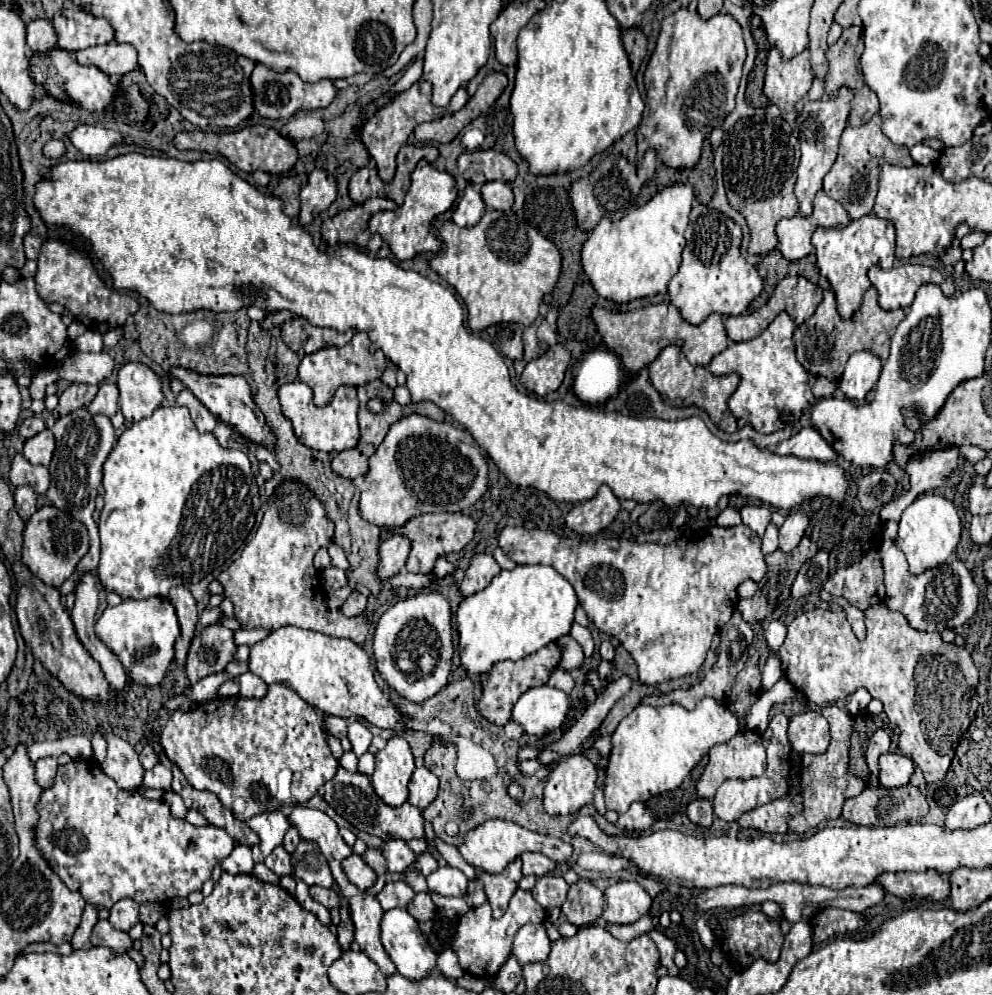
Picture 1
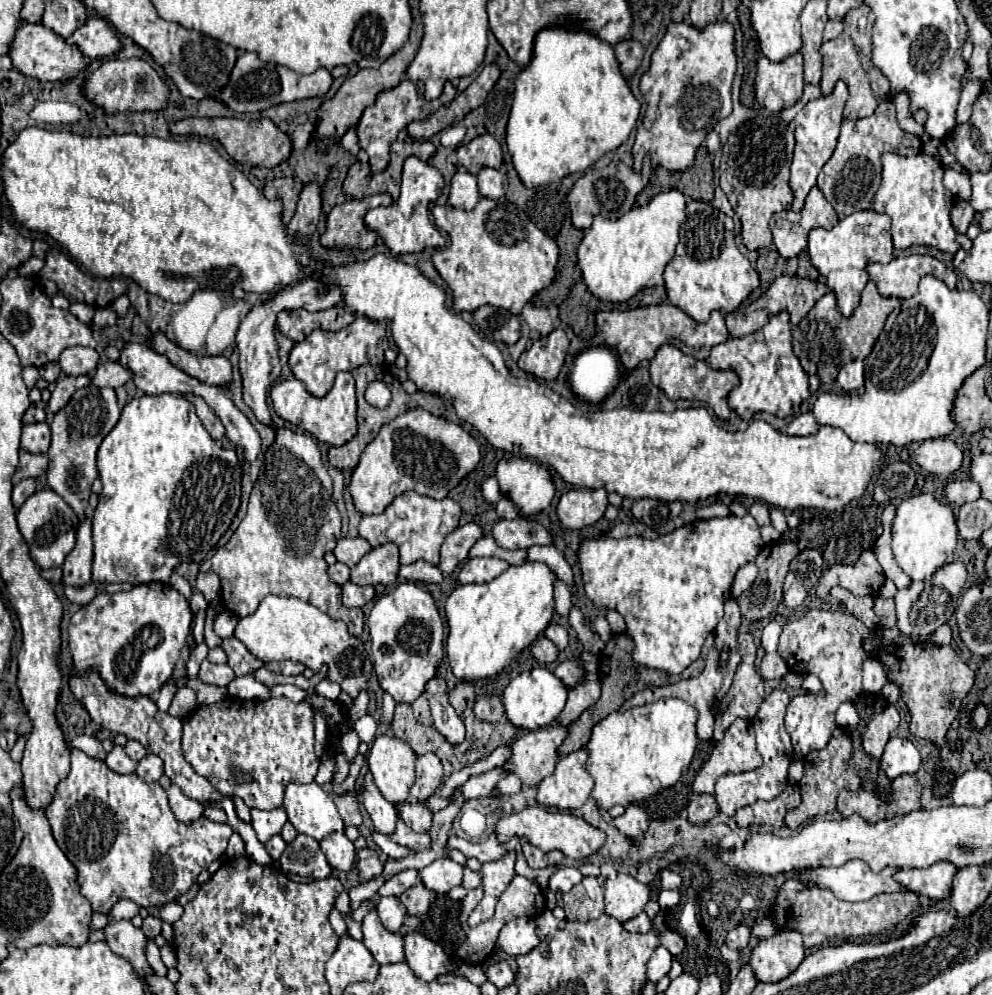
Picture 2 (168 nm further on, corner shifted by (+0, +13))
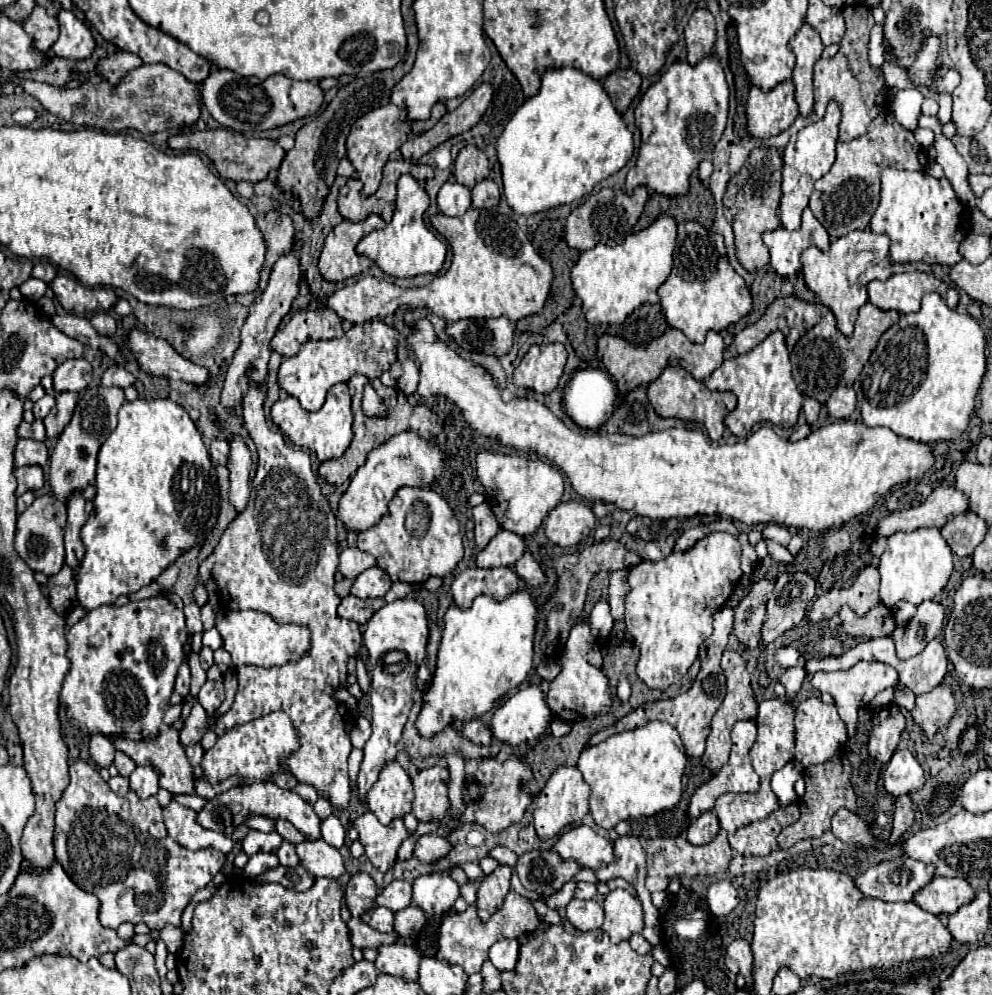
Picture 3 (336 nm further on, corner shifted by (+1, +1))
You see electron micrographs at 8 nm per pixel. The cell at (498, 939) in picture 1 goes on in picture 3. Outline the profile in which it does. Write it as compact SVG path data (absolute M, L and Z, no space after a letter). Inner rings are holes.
M510 891L502 903L502 907L486 921L486 923L480 923L478 921L478 915L476 915L476 905L468 905L468 909L464 913L448 913L442 921L442 927L440 927L440 935L438 935L438 953L436 953L436 959L446 959L448 963L454 963L454 965L460 965L466 975L472 975L472 973L478 973L482 963L488 959L488 949L504 939L504 937L520 937L524 933L532 933L536 931L540 923L540 917L532 905L530 899Z

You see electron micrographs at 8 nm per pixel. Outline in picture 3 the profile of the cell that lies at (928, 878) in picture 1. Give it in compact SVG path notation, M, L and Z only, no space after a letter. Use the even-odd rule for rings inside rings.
M934 877L926 887L922 887L916 895L914 895L914 903L934 915L952 915L958 911L960 905L968 903L974 899L974 889L960 877Z

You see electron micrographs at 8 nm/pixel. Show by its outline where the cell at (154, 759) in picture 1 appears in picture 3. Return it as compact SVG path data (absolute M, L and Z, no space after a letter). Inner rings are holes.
M122 751L116 753L114 765L116 765L116 769L118 769L118 773L120 773L122 777L128 777L128 775L136 769L136 763L134 763L126 753L122 753Z

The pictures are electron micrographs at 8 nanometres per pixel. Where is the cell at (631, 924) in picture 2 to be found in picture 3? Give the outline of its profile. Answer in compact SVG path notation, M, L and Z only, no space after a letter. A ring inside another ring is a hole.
M634 933L632 937L630 937L630 945L632 945L632 949L636 951L636 953L640 953L640 955L646 955L646 953L650 953L650 943L640 935L640 933Z

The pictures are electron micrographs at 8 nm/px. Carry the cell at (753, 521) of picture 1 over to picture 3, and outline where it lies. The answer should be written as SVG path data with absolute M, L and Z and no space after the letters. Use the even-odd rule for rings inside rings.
M766 539L766 545L768 545L768 553L770 553L770 557L774 559L774 561L780 561L780 563L792 563L792 553L786 549L786 547L782 547L782 545L778 545L778 543L774 543L774 541L770 541L770 539Z

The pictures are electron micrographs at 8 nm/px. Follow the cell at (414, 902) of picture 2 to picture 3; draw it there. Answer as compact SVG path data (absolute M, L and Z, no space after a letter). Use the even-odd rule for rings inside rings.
M408 905L406 909L396 913L396 921L394 921L394 931L402 937L402 939L414 939L420 929L424 927L426 917L424 911L418 905Z

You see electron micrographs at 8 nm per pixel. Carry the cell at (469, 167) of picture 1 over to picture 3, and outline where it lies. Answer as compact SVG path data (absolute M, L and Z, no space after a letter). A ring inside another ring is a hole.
M466 145L456 161L454 161L454 179L468 189L472 189L478 181L486 179L490 173L490 163L486 153L476 145Z

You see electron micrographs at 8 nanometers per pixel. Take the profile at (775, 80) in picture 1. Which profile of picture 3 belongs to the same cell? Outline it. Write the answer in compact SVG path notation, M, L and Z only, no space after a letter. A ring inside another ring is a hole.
M782 81L774 89L764 91L760 87L750 89L746 103L748 131L754 137L770 137L788 129L798 117L798 103L794 99L794 83Z

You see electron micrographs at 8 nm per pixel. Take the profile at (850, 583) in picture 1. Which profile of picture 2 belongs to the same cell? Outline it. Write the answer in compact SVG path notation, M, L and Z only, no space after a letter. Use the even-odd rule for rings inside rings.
M863 551L859 561L853 565L833 565L819 581L817 597L825 599L831 587L841 585L855 595L879 595L879 587L885 581L885 573L873 551Z

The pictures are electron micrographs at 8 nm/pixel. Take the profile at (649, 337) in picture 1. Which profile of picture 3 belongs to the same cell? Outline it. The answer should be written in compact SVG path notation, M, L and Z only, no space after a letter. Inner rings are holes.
M666 329L660 337L648 341L646 345L634 345L618 335L608 335L604 333L598 339L598 351L602 353L602 363L606 367L606 371L614 377L618 391L620 393L628 393L630 389L636 389L638 385L648 385L652 383L660 371L668 365L680 365L680 367L688 367L688 371L692 373L694 379L708 379L710 373L722 363L722 355L724 355L724 339L720 337L720 333L710 331L706 335L704 343L692 343L688 341L688 337L678 331L678 329Z

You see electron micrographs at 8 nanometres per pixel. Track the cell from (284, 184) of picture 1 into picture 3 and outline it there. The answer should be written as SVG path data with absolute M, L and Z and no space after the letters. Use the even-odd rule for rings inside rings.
M270 209L258 221L260 221L258 225L266 237L266 245L268 245L266 269L262 269L262 281L258 285L258 291L262 291L262 289L266 289L268 273L272 269L272 265L276 263L276 259L280 255L288 253L294 243L294 225L292 225L292 217L288 217L286 213L280 213L276 209Z

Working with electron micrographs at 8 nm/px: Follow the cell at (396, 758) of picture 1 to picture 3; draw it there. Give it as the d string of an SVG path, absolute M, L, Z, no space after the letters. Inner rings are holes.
M390 761L380 769L378 781L368 793L368 809L386 825L390 819L410 813L412 799L414 787L410 775L398 761Z

